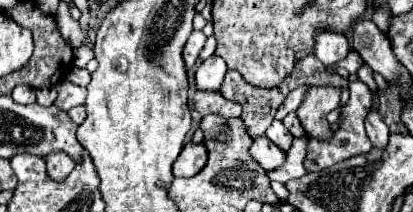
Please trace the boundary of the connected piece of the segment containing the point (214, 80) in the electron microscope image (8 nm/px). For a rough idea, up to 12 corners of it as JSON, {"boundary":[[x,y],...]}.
{"boundary":[[211,56],[195,72],[197,90],[215,92],[227,72],[225,60]]}

